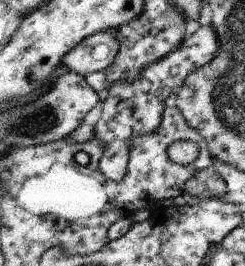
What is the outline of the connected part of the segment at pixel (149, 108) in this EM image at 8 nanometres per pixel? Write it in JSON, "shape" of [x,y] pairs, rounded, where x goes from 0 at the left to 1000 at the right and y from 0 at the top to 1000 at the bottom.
{"shape":[[[861,90],[820,98],[820,109],[767,139],[751,165],[714,195],[608,256],[551,308],[490,308],[449,323],[424,353],[420,447],[404,459],[392,508],[429,545],[429,583],[416,602],[416,647],[473,684],[498,684],[527,650],[539,594],[539,530],[559,511],[633,500],[669,451],[669,417],[714,383],[722,353],[763,312],[767,289],[808,259],[853,244],[853,233],[898,188],[886,120]]]}

